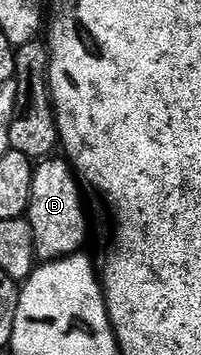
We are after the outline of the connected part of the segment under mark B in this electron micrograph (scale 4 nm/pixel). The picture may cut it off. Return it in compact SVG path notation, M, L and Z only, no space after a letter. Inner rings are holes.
M49 156L41 159L35 165L34 168L34 179L32 180L32 200L30 201L30 209L28 211L28 217L30 223L32 224L32 236L34 237L34 253L36 255L37 261L39 263L44 262L57 262L59 258L68 258L72 254L79 253L83 249L82 246L86 242L86 210L82 207L82 194L78 191L78 186L80 187L79 179L76 177L76 171L73 166L70 165L69 161L65 157L59 156Z

